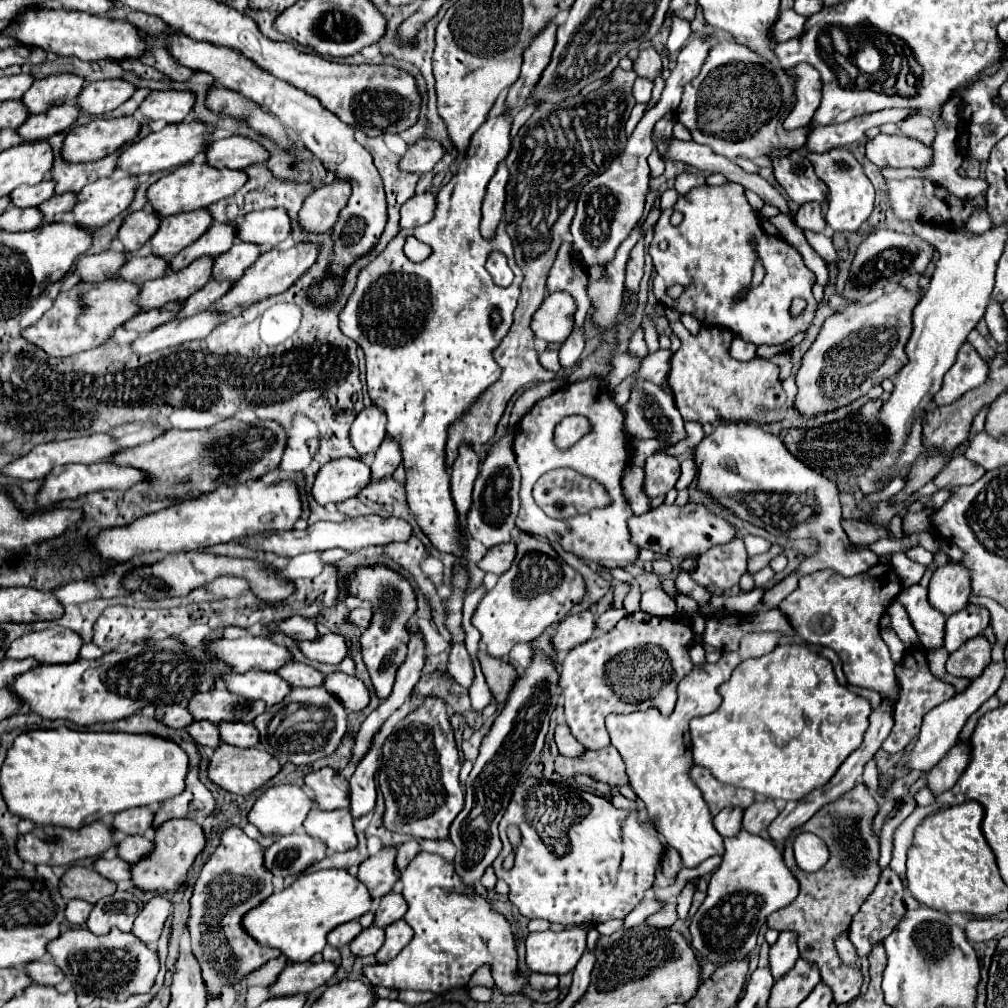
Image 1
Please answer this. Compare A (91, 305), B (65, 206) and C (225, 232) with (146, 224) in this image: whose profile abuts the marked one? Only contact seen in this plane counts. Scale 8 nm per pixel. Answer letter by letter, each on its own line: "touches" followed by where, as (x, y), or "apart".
A: apart
B: apart
C: apart

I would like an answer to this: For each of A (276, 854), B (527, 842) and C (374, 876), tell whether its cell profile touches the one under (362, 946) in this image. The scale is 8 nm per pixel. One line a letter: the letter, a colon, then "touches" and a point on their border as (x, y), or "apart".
A: apart
B: apart
C: apart

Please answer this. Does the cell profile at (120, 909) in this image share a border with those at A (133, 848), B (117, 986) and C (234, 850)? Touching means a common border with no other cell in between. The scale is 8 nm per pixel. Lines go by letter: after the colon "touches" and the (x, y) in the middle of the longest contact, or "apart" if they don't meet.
A: apart
B: touches (108, 932)
C: apart

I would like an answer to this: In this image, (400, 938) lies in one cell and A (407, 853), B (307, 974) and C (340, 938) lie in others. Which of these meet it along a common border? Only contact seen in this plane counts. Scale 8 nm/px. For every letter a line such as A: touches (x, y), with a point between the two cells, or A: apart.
A: apart
B: apart
C: apart

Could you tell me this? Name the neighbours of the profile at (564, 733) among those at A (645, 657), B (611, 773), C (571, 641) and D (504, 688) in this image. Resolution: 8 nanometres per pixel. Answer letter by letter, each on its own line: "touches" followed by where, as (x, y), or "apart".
A: touches (573, 735)
B: touches (572, 757)
C: apart
D: apart

